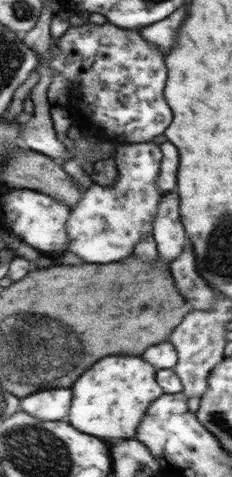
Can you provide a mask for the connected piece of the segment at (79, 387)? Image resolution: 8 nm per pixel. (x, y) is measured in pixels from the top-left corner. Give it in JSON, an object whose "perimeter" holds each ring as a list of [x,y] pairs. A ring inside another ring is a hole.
{"perimeter":[[[105,357],[83,373],[73,385],[75,401],[71,405],[71,425],[103,439],[135,439],[141,421],[153,401],[164,394],[158,382],[158,368],[141,357]]]}

